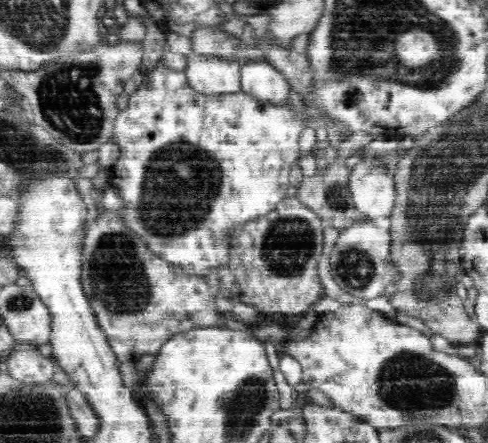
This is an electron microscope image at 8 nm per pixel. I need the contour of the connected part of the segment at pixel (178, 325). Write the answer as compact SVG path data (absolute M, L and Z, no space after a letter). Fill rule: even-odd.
M120 211L100 212L91 224L86 225L83 254L81 254L80 281L83 293L87 295L91 309L97 315L99 327L105 333L111 350L117 357L117 366L127 360L137 361L144 354L156 356L165 341L173 335L197 328L225 327L224 314L217 311L215 299L217 296L229 299L228 292L224 288L215 290L212 286L208 286L204 277L187 274L155 256L137 233L125 226Z

